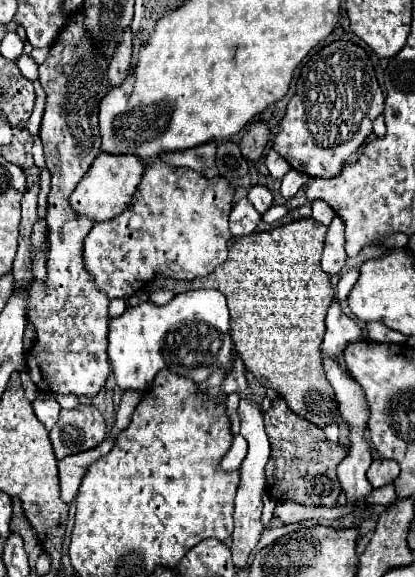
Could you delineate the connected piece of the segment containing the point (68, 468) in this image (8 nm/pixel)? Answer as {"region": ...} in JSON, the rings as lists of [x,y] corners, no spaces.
{"region":[[[115,422],[113,426],[113,436],[107,438],[103,444],[99,444],[97,448],[93,450],[87,450],[87,452],[79,452],[79,454],[73,454],[73,456],[67,456],[63,460],[59,460],[59,478],[61,478],[61,498],[63,502],[73,502],[75,494],[77,494],[77,488],[87,472],[87,468],[99,460],[101,456],[105,456],[111,446],[113,446],[113,440],[115,436],[121,432],[121,422]]]}

